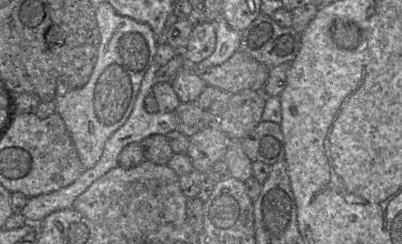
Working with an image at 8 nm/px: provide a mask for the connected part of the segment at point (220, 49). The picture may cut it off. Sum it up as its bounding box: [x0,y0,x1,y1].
[196,16,242,70]

